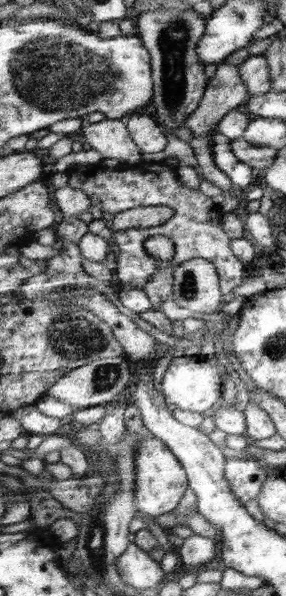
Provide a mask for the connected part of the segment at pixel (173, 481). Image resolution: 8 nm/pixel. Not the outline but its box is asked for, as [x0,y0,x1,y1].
[135,436,189,517]

